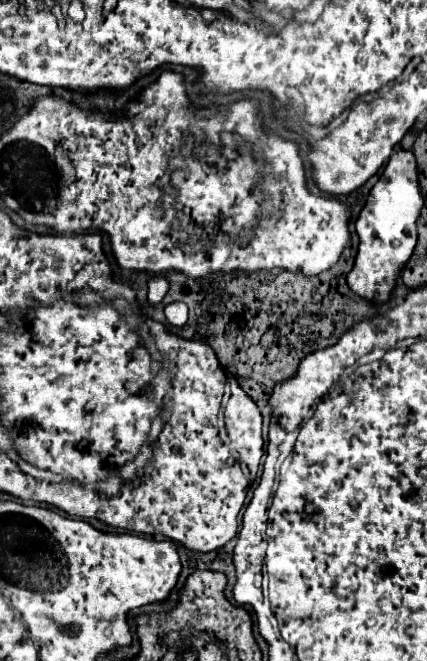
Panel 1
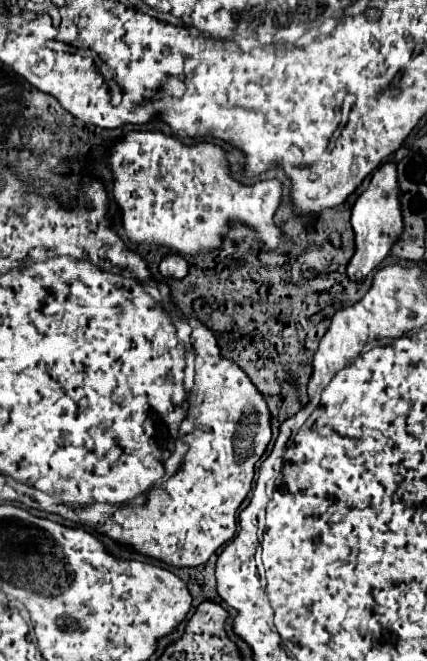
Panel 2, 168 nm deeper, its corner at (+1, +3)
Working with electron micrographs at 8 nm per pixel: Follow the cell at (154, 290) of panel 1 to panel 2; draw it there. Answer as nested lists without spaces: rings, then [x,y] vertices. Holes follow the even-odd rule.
[[[167,253],[163,259],[161,259],[161,265],[159,265],[159,271],[163,277],[175,277],[175,279],[183,279],[187,275],[187,261],[177,255],[177,253]]]

